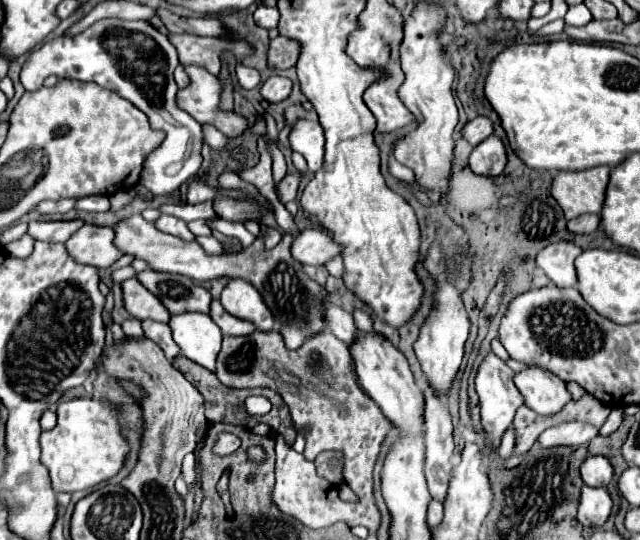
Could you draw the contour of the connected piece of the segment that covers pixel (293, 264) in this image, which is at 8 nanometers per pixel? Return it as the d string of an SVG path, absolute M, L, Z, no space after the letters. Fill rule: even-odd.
M131 215L129 219L119 221L115 227L115 245L137 259L145 259L151 269L163 273L179 273L191 277L193 281L213 281L213 279L245 279L249 281L261 295L265 305L271 309L275 317L277 331L281 333L287 349L299 349L307 339L315 333L323 333L327 329L323 305L329 299L329 293L323 285L303 273L299 261L295 261L289 253L291 235L285 233L281 243L273 249L265 249L259 239L255 239L249 247L239 253L221 253L209 255L197 241L183 241L179 237L167 235L159 231L155 225L147 223L141 215Z

